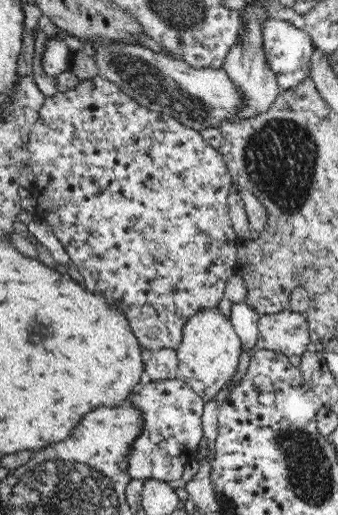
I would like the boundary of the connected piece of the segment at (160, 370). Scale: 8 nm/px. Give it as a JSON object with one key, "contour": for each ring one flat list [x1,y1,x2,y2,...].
{"contour":[[160,349,145,352,144,377,160,381,180,378,178,354,174,349]]}

